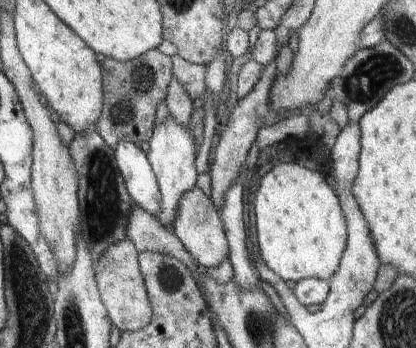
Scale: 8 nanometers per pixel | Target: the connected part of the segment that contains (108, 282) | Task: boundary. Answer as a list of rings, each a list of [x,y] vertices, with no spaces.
[[[128,238],[112,243],[93,266],[97,287],[109,319],[122,331],[137,331],[151,321],[153,310],[139,267],[139,252]]]

